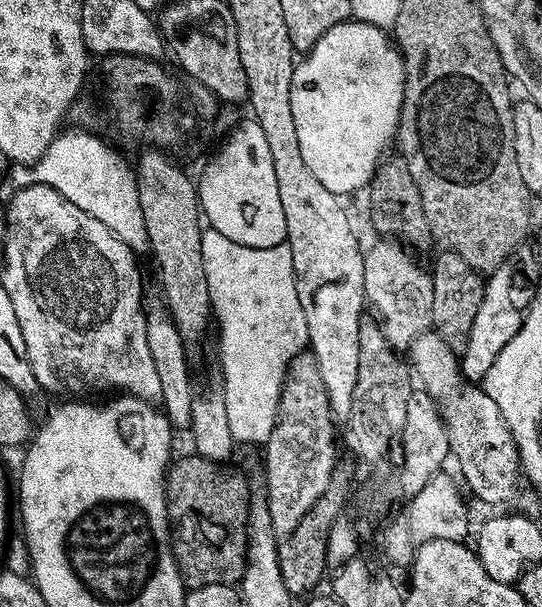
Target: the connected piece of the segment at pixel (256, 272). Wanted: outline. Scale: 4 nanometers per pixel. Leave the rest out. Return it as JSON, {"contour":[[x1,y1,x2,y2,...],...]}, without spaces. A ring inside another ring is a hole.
{"contour":[[210,229,204,230,201,237,201,253,205,257,205,273,209,281,209,297,214,318,219,318,219,367,223,370,221,386,225,397,225,409,229,413,229,433,233,433,236,444,259,443,266,444,267,438,273,433,273,425,277,417,277,409,283,392,283,378,287,376,287,366,291,358,299,354,308,346,307,326,305,325,305,312,301,309,301,301,297,301,297,285,293,273,293,253,284,241,281,245,273,245,269,249,253,249,249,245,237,245,237,241,229,241,229,237]]}

